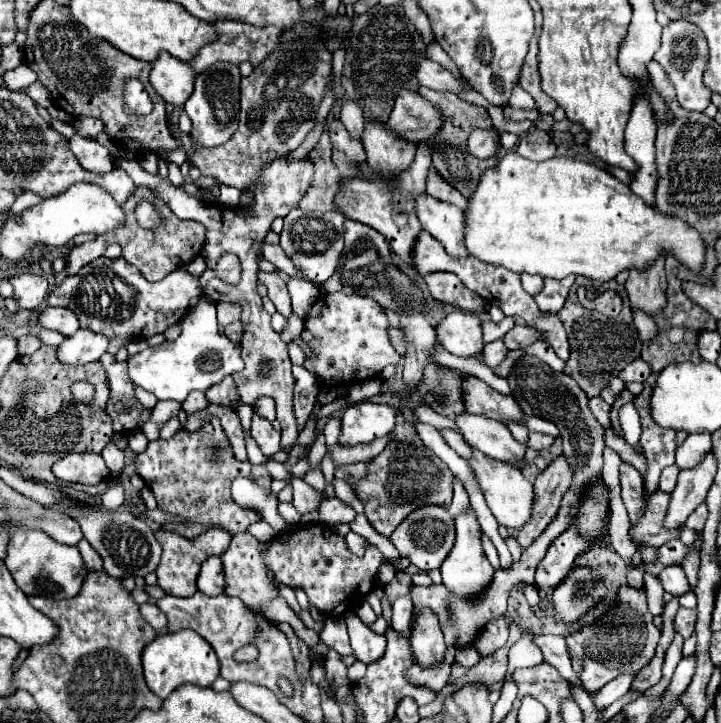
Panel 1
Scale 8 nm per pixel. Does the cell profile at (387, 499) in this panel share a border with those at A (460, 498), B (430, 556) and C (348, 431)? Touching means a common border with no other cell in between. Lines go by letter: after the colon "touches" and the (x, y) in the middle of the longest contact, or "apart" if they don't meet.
A: touches (452, 495)
B: touches (413, 510)
C: touches (395, 421)

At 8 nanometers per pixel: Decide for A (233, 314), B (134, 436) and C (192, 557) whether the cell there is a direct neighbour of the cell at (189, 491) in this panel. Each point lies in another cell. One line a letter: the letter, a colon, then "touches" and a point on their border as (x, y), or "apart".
A: apart
B: touches (143, 450)
C: touches (197, 534)

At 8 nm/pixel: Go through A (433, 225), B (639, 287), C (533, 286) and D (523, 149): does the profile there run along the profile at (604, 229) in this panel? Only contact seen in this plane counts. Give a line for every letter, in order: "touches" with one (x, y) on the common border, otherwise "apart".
A: touches (464, 233)
B: touches (647, 267)
C: touches (532, 274)
D: touches (533, 160)

